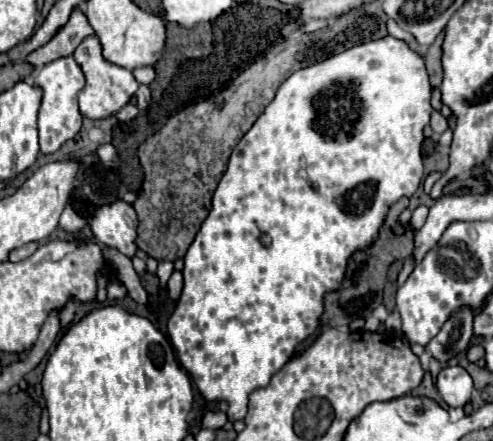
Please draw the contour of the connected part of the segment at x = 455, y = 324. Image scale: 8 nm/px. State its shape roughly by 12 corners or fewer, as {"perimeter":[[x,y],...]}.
{"perimeter":[[470,309],[450,317],[424,347],[448,365],[472,341]]}

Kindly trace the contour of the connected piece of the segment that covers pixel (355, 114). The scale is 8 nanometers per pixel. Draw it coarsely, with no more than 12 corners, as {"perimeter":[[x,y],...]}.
{"perimeter":[[404,41],[292,73],[168,319],[228,421],[424,175]]}

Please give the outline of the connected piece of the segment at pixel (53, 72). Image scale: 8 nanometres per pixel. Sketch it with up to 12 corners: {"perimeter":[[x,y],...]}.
{"perimeter":[[74,57],[38,71],[40,153],[56,153],[82,127]]}

